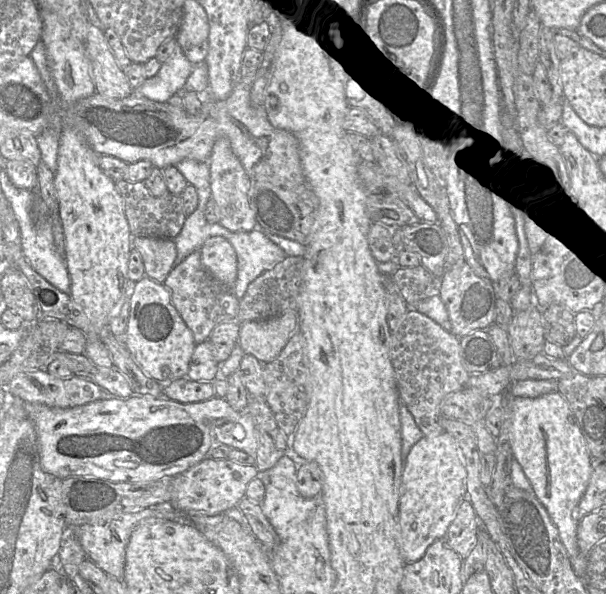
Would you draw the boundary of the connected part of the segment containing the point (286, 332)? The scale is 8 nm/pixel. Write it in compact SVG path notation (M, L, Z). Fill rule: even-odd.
M293 310L266 320L246 321L241 323L239 345L245 354L253 355L262 364L266 364L278 357L297 329L299 329L299 315Z

